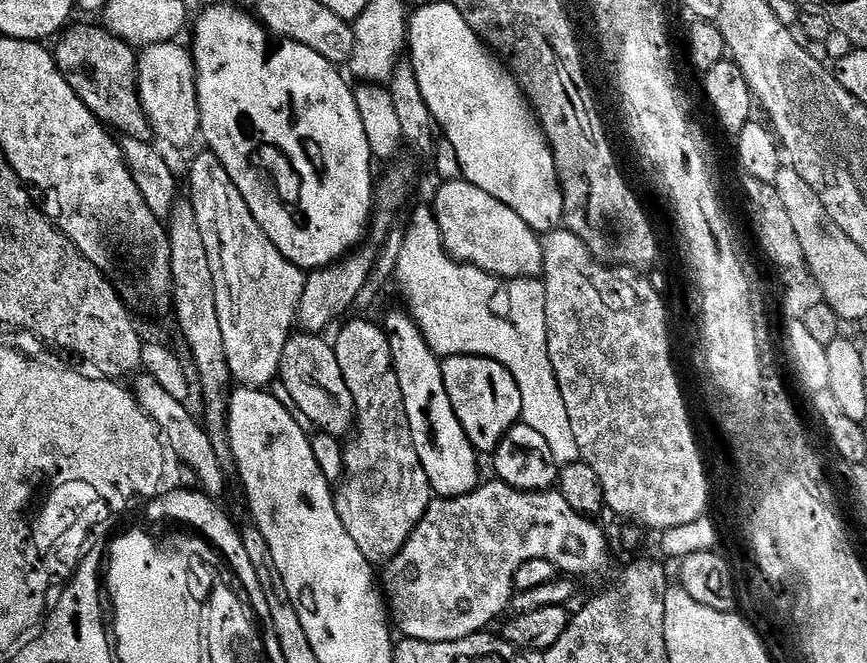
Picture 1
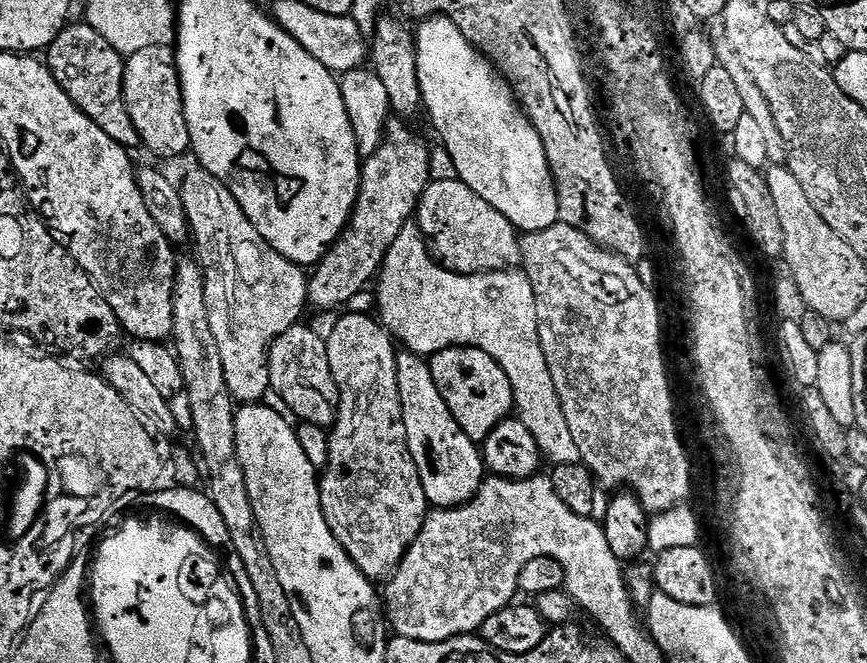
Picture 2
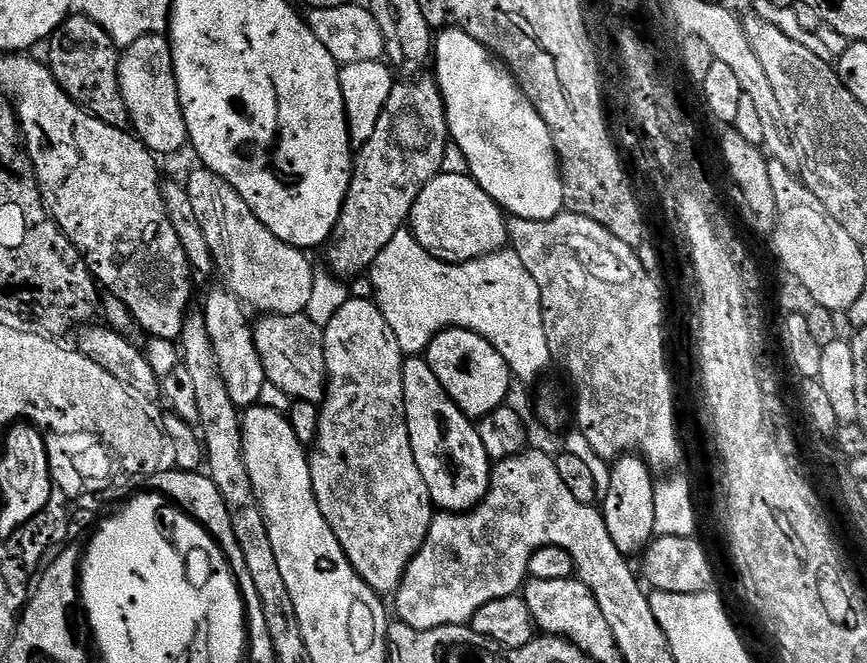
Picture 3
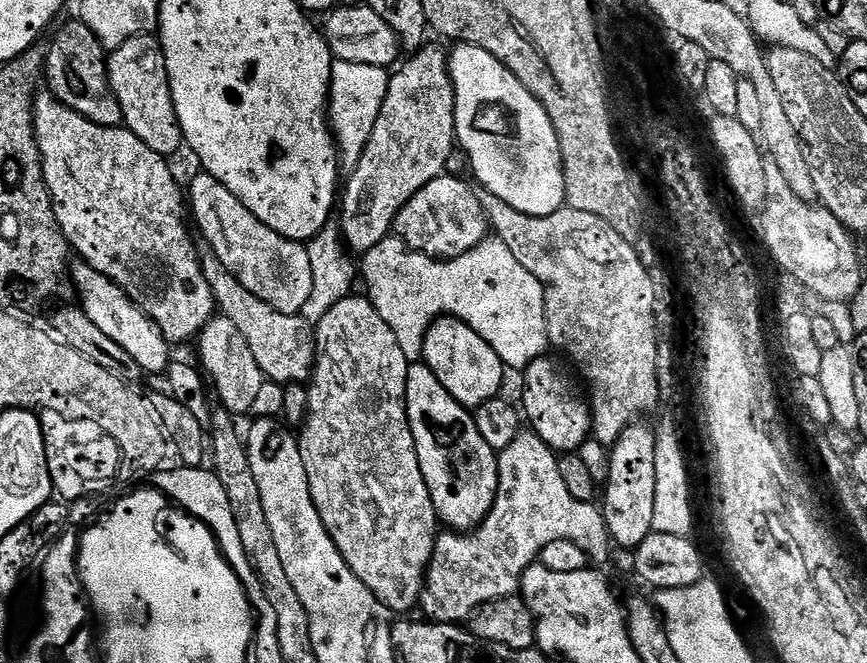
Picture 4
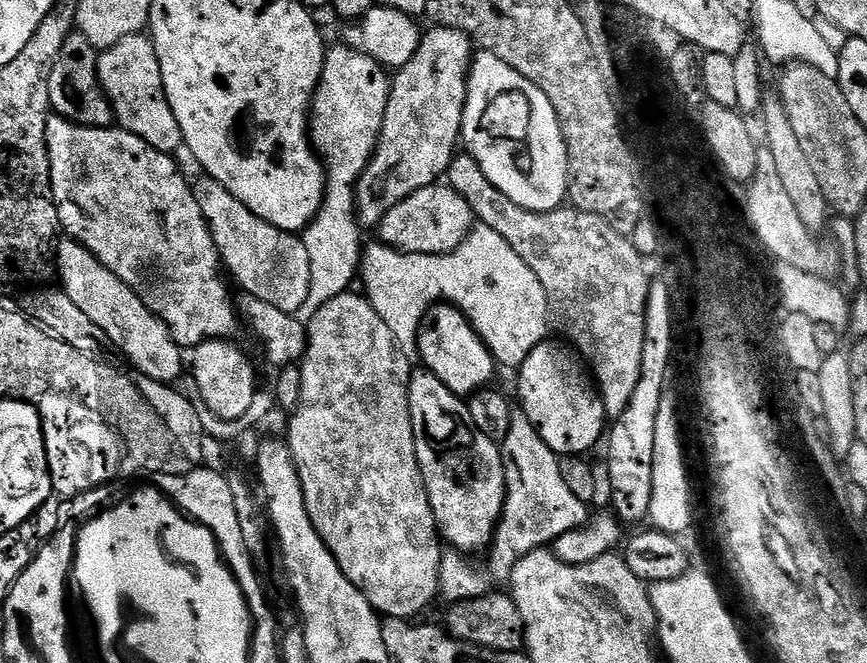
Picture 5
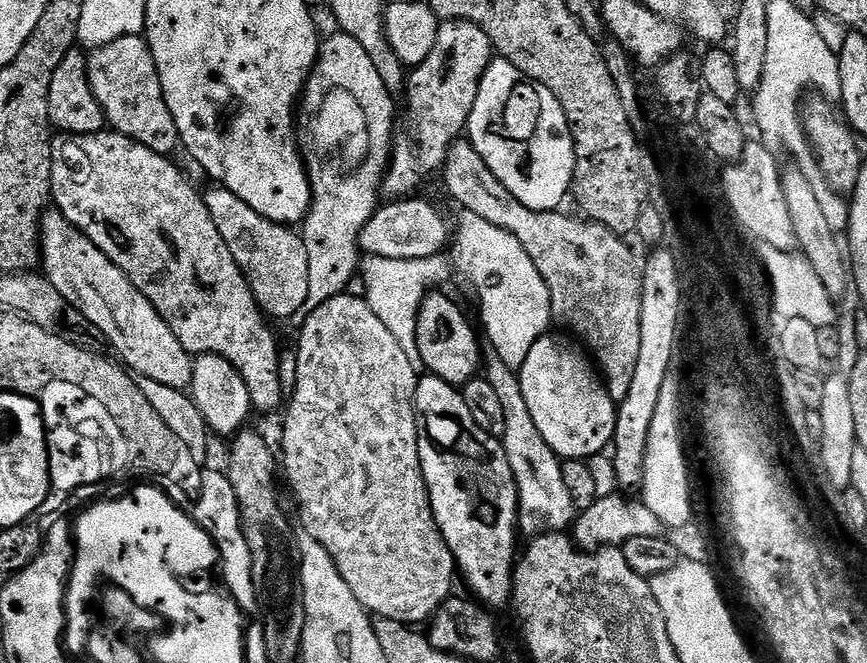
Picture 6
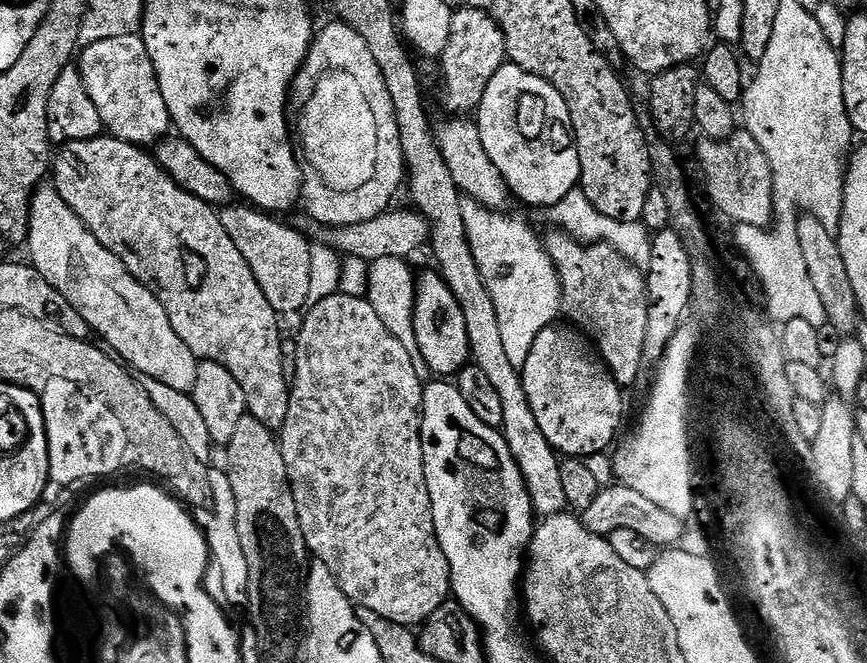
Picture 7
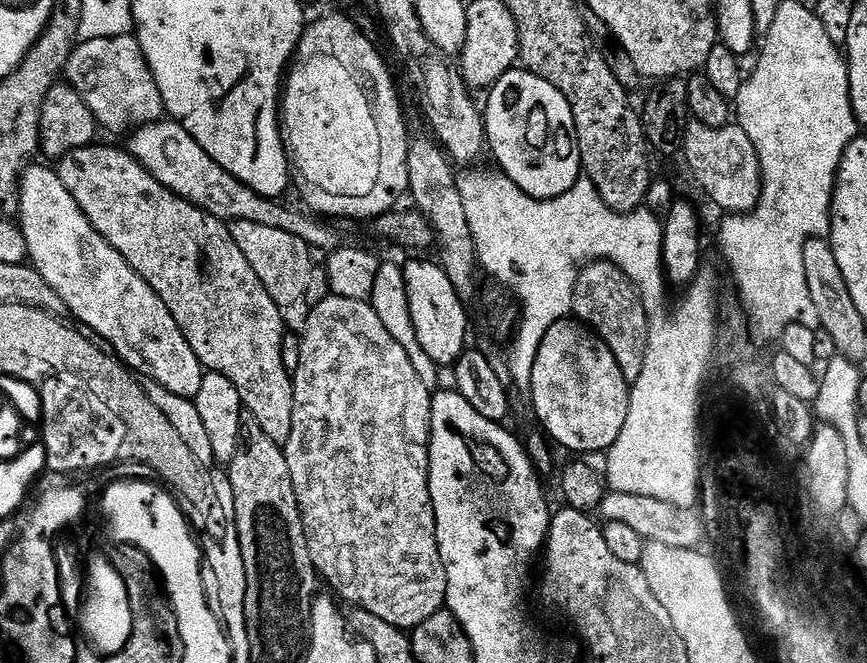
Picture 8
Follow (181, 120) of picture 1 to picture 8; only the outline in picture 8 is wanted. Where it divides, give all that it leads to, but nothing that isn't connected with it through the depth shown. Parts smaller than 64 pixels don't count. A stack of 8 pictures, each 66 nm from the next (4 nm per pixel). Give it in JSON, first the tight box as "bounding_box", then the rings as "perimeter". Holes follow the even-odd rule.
{"bounding_box":[64,35,165,134],"perimeter":[[[135,35],[80,40],[64,67],[64,76],[82,94],[82,102],[90,106],[101,129],[128,134],[146,124],[155,124],[165,115],[158,82],[154,82],[154,74]]]}

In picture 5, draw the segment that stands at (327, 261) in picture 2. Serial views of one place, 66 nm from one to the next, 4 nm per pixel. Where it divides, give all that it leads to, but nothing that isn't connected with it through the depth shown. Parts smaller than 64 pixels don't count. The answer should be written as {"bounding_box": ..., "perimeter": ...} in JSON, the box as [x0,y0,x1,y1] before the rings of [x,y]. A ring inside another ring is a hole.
{"bounding_box":[355,26,474,229],"perimeter":[[[432,26],[421,35],[414,58],[391,77],[386,114],[376,155],[355,184],[356,215],[361,229],[375,229],[398,202],[437,183],[458,155],[468,97],[468,72],[474,41],[457,28]]]}

